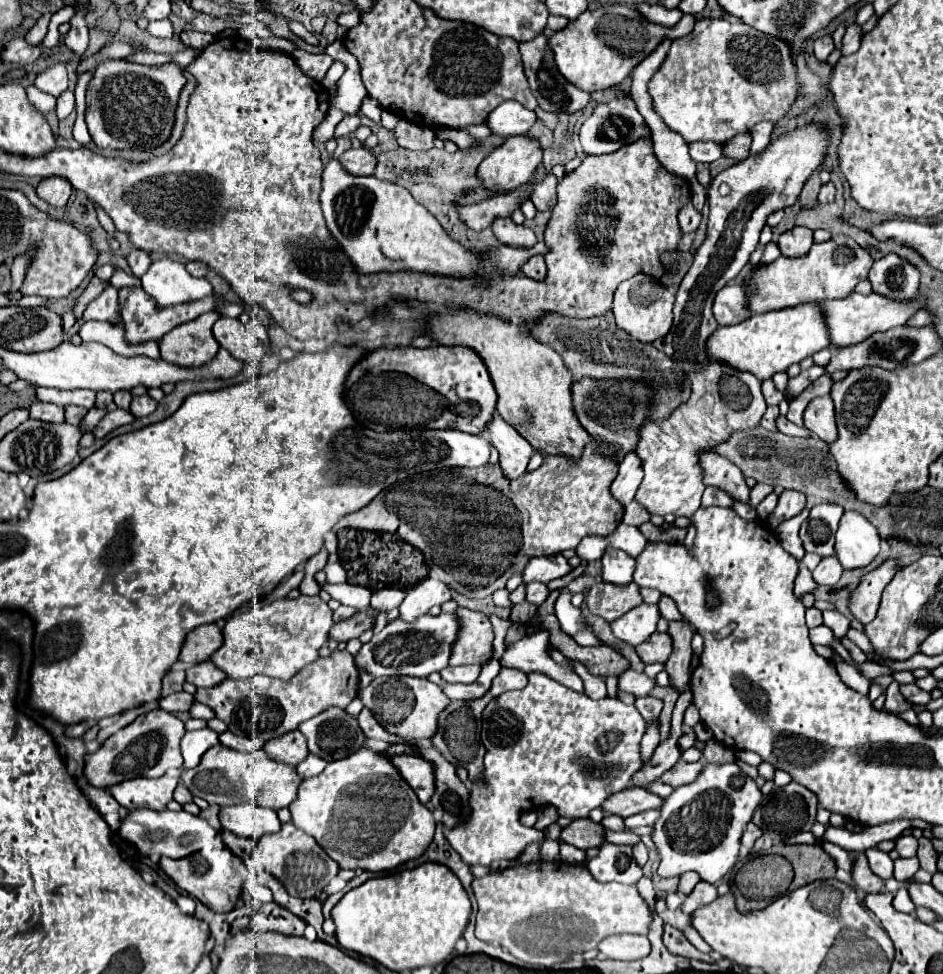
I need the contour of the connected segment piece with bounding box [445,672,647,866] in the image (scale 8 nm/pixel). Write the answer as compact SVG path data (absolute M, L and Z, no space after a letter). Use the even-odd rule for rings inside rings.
M531 672L529 674L529 684L523 688L523 690L511 690L511 692L505 692L497 698L493 698L487 708L483 710L483 730L481 730L481 738L483 738L483 744L487 748L487 754L485 754L485 760L483 760L483 780L481 782L473 782L471 788L469 788L469 804L471 804L471 812L469 812L469 820L465 820L465 824L459 824L457 828L451 828L451 830L445 830L445 838L447 842L451 844L451 848L461 856L461 860L465 860L465 864L483 864L483 866L489 866L493 860L515 860L519 854L526 848L531 842L537 840L544 840L545 834L533 833L533 830L526 826L521 826L519 821L519 814L530 811L531 804L534 808L543 806L555 806L559 816L569 816L569 818L585 818L589 816L589 812L597 806L603 804L605 796L611 796L615 792L621 792L629 786L631 782L631 776L641 768L641 738L645 734L645 728L647 728L647 722L645 718L637 712L637 708L631 704L623 704L621 700L617 698L603 698L603 700L591 700L589 696L585 694L579 694L575 690L569 690L565 688L563 684L551 680L549 676L541 674L541 672Z

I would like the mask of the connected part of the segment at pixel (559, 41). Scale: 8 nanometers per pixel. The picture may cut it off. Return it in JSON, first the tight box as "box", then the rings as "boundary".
{"box":[549,4,695,92],"boundary":[[[597,4],[595,10],[585,10],[581,16],[571,20],[565,30],[555,32],[549,38],[555,64],[559,72],[577,88],[585,92],[609,90],[623,82],[633,68],[647,58],[661,40],[677,40],[691,32],[695,16],[683,16],[673,28],[649,22],[641,12],[627,4]]]}

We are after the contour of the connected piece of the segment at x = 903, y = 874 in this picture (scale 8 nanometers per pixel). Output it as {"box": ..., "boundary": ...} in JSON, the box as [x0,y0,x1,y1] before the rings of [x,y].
{"box":[895,858,919,882],"boundary":[[[899,858],[895,862],[895,880],[903,882],[909,876],[913,876],[919,870],[919,860],[917,858]]]}

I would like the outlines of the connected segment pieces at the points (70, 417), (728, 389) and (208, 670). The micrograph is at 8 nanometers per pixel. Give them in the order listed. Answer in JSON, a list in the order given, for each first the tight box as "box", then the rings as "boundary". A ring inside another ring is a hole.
[{"box":[65,406,87,426],"boundary":[[[69,406],[69,408],[65,408],[65,420],[67,420],[69,424],[73,424],[73,426],[77,426],[77,424],[83,420],[85,414],[87,414],[87,410],[85,410],[85,408],[79,408],[79,406]]]},{"box":[635,124,829,518],"boundary":[[[805,124],[801,128],[783,132],[779,138],[757,156],[749,156],[743,162],[723,170],[711,184],[709,198],[709,226],[707,238],[697,250],[695,262],[685,274],[677,300],[675,300],[675,322],[667,336],[655,340],[653,346],[665,352],[691,382],[691,396],[681,408],[675,408],[671,416],[663,420],[649,420],[639,432],[639,444],[635,454],[641,460],[645,472],[643,482],[635,494],[649,514],[673,514],[691,518],[701,506],[705,490],[703,468],[699,464],[701,452],[687,452],[687,444],[697,450],[713,450],[719,442],[725,442],[731,432],[755,428],[767,408],[761,382],[749,372],[737,372],[721,362],[711,362],[705,352],[707,338],[717,330],[717,322],[711,312],[713,298],[729,280],[733,280],[741,268],[749,262],[751,252],[757,248],[759,232],[771,212],[785,206],[793,206],[799,200],[803,184],[821,166],[829,148],[829,130]],[[719,186],[731,186],[731,194],[723,196]]]},{"box":[187,660,227,688],"boundary":[[[209,660],[207,662],[201,662],[201,664],[195,664],[191,668],[187,668],[187,678],[193,686],[203,686],[203,688],[211,688],[211,686],[217,686],[219,682],[223,682],[227,676],[225,672],[221,672],[219,668],[215,668]]]}]

